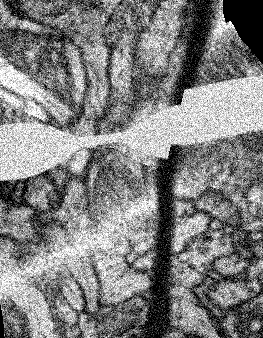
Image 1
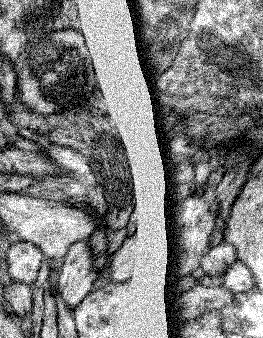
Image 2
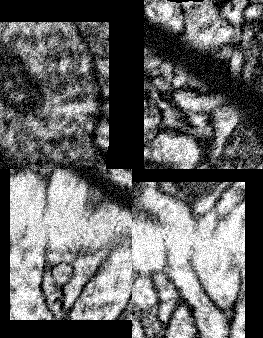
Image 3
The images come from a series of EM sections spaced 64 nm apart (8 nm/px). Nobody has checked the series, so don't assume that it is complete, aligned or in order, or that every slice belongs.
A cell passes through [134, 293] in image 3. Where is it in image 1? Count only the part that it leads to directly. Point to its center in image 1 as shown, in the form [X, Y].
[66, 314]

